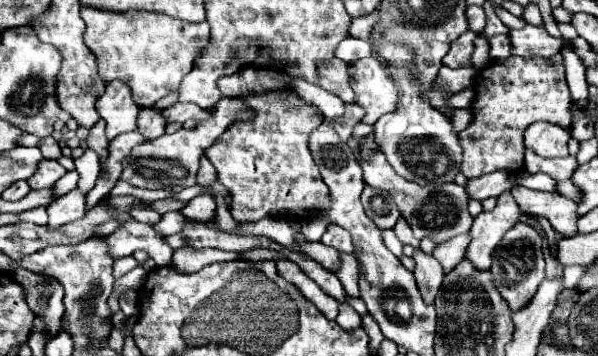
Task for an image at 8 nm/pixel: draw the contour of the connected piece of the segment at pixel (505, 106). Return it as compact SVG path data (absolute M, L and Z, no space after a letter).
M559 54L549 62L509 56L503 62L489 64L489 68L483 68L475 80L473 122L459 132L463 146L461 172L467 178L477 178L495 170L521 170L524 168L525 128L537 120L569 128L569 104L571 96Z

